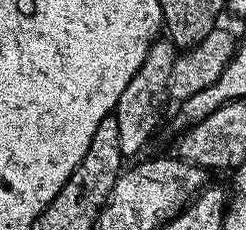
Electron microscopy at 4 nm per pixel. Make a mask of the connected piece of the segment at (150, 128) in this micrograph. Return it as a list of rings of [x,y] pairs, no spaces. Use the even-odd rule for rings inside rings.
[[[157,38],[152,43],[150,50],[146,54],[146,60],[137,72],[132,73],[130,86],[122,90],[122,98],[118,98],[116,103],[115,117],[118,122],[118,146],[121,157],[139,157],[144,147],[148,144],[148,139],[156,132],[156,127],[160,124],[160,107],[164,100],[169,99],[168,83],[170,82],[170,70],[174,66],[178,49],[171,39]]]

